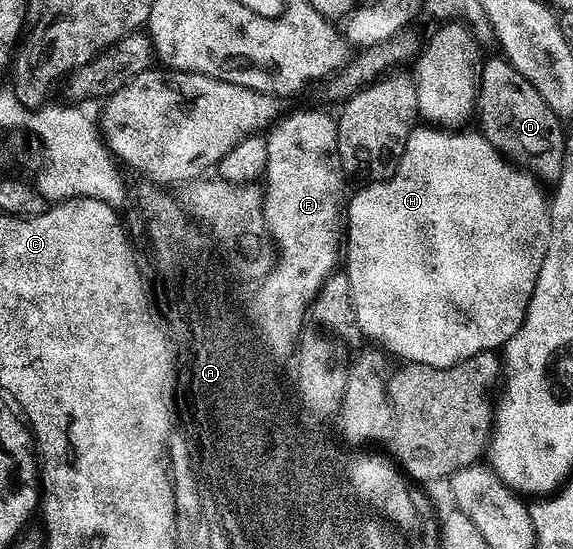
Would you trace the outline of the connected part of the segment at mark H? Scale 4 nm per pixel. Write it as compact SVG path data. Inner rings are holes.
M418 125L411 131L408 141L406 142L406 148L404 153L400 157L400 165L398 171L391 177L391 179L385 179L382 183L371 183L363 186L363 191L358 191L354 196L349 196L348 206L344 211L345 227L344 227L344 273L348 277L348 285L350 286L350 292L352 293L352 305L354 306L354 312L356 313L356 321L358 322L358 330L363 336L366 335L370 339L375 339L380 346L383 347L383 352L391 351L394 355L399 355L402 361L406 363L419 363L420 365L432 365L433 367L451 367L456 365L460 361L470 359L476 353L481 351L493 351L497 352L499 349L505 347L507 341L513 337L516 333L516 329L520 329L520 325L524 321L526 316L526 309L528 307L528 301L532 297L534 292L534 286L536 285L536 277L540 273L540 265L544 261L544 253L546 247L550 244L550 209L548 206L548 197L542 193L541 187L543 187L533 175L529 172L522 170L514 166L502 155L497 149L492 146L489 141L486 140L486 136L479 133L477 130L470 131L471 129L439 129L433 125Z

